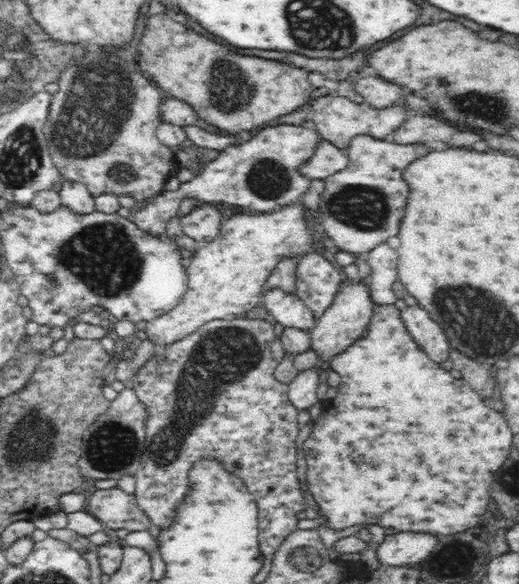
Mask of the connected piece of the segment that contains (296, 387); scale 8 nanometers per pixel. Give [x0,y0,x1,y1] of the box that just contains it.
[287,369,320,412]

